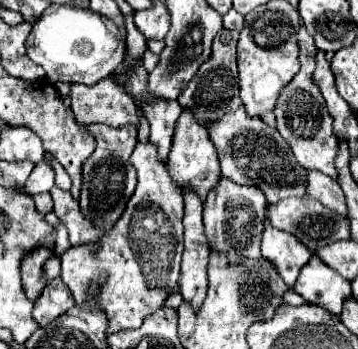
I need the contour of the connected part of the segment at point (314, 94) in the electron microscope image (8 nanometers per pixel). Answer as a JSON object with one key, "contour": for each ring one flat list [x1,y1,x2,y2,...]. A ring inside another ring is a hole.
{"contour":[[301,28,299,30,299,62,301,70,295,74,295,78,283,88,283,94,279,96,279,102,275,106,275,120,277,120,277,132,283,136,283,140,291,146,297,162,307,168,307,170,317,170,323,172,331,178,337,178,337,170,333,166,333,158,339,150,335,134,333,134,333,122,331,114,327,114,327,104,323,102,323,96,319,94,319,88,313,82,313,72,315,72,315,42,311,34]]}

